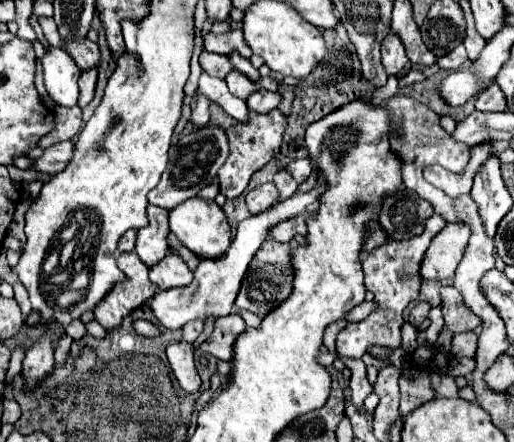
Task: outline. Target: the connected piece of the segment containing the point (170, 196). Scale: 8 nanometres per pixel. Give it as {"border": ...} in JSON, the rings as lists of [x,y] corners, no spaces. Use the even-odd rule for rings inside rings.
{"border":[[[205,126],[205,128],[199,128],[191,134],[179,136],[177,142],[171,146],[167,170],[163,172],[163,178],[161,178],[159,186],[153,192],[149,192],[149,204],[157,204],[157,206],[163,206],[163,208],[171,210],[177,204],[189,200],[203,186],[215,182],[217,170],[225,164],[227,154],[229,154],[229,144],[227,144],[225,132],[217,126],[215,128]]]}

